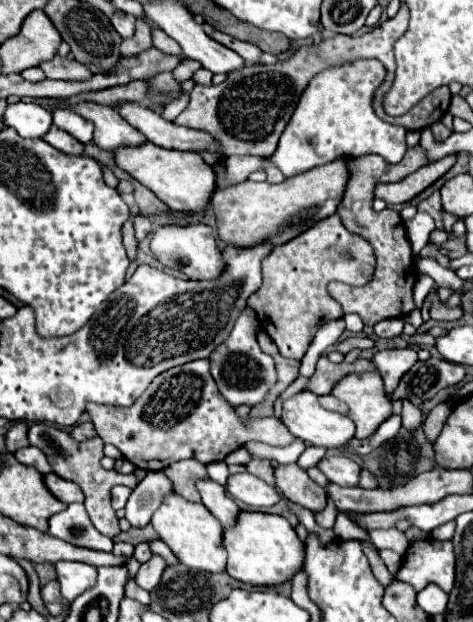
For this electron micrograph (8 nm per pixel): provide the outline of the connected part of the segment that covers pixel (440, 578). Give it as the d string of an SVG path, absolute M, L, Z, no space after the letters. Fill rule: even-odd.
M427 538L411 544L403 556L397 578L411 584L417 592L431 582L449 592L455 582L453 542Z

